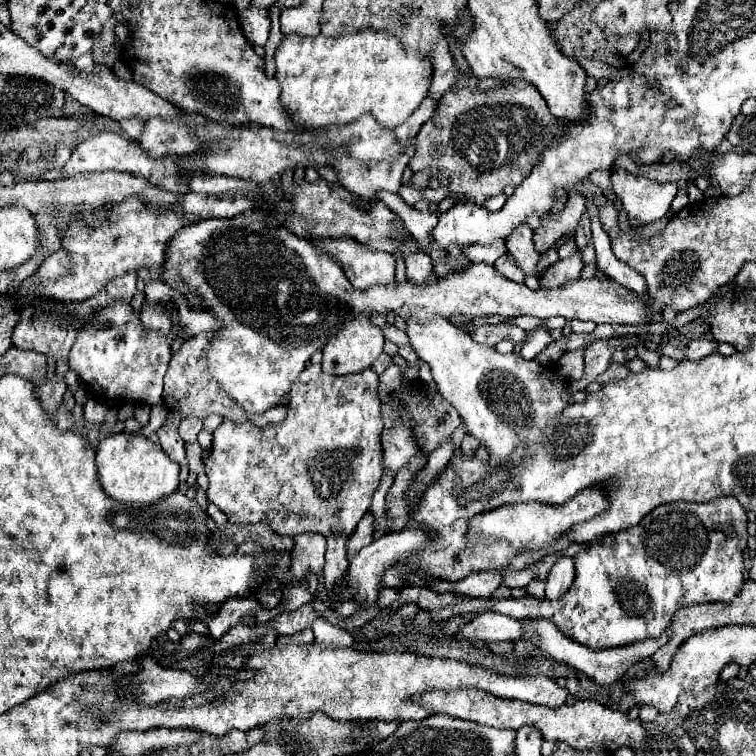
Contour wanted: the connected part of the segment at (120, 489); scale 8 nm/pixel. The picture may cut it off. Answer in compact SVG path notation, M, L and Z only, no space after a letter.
M114 433L102 439L96 449L96 467L104 491L110 497L130 505L156 503L160 497L174 493L180 483L178 463L174 463L158 443L152 443L142 435Z

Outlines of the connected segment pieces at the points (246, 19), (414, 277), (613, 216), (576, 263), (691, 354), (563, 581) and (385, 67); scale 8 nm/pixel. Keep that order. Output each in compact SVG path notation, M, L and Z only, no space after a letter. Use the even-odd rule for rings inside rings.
M250 5L240 17L240 25L242 25L246 39L252 45L266 45L268 31L270 31L270 17L266 9Z
M410 251L406 257L406 273L408 273L408 279L414 283L414 285L426 285L426 277L432 275L432 263L430 263L430 257L422 251Z
M608 201L604 207L600 207L600 223L602 223L604 231L610 231L612 227L616 227L616 223L618 223L618 211L616 211L614 203Z
M574 251L570 257L556 261L552 267L548 267L548 271L540 279L540 287L552 289L552 287L566 285L568 281L574 281L580 277L582 267L584 267L582 255L580 255L580 251Z
M694 339L694 341L690 341L690 345L688 345L686 357L698 361L698 359L702 359L702 357L708 357L708 355L716 353L716 349L718 349L718 343L714 343L714 341L708 341L708 339Z
M560 557L546 577L546 593L552 593L548 595L548 599L560 599L570 589L572 581L574 581L574 561L570 557Z
M364 29L346 37L286 35L276 49L276 79L282 85L280 103L292 115L292 119L306 129L346 125L364 113L372 113L382 127L396 129L428 97L432 73L432 65L418 51L406 51L402 47L402 41L388 31Z

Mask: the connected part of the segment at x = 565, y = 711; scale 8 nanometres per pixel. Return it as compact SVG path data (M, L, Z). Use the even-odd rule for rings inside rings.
M462 689L462 691L432 691L420 697L422 703L430 705L436 713L452 715L464 721L474 721L480 725L490 725L496 729L512 729L518 731L524 725L536 727L544 739L550 741L564 741L574 749L588 749L588 747L604 747L604 741L618 743L622 747L632 747L638 749L642 747L646 739L646 731L640 723L640 719L630 721L626 713L618 709L610 709L600 705L598 701L576 701L574 705L562 705L556 709L550 707L540 707L540 705L530 705L522 701L512 701L512 699L500 699L494 695L488 695L478 689Z

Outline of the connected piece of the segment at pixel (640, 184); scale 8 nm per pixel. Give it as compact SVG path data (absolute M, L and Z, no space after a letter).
M628 171L612 173L614 193L620 197L628 217L640 223L662 219L676 197L676 183L656 183L648 177L638 177Z

